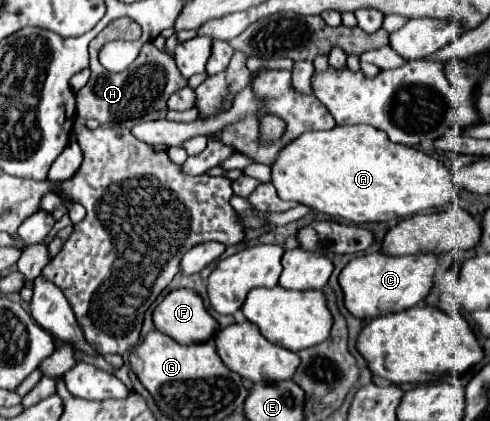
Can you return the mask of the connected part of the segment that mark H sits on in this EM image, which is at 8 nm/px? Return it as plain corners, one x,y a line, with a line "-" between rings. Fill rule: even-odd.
128,17
112,21
92,43
90,43
90,79
76,93
76,115
80,119
96,119
98,123
120,123
128,119
138,119
152,111
164,111
166,101
174,91
180,91
188,85
188,79
182,79
174,57
156,49
150,41
142,45
138,59
122,73
106,71
98,61
98,51
104,43
112,39
140,39
142,29

